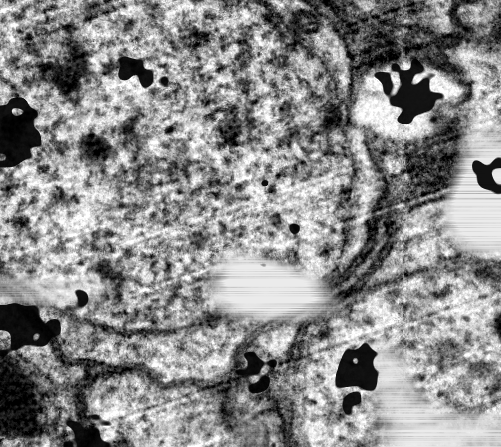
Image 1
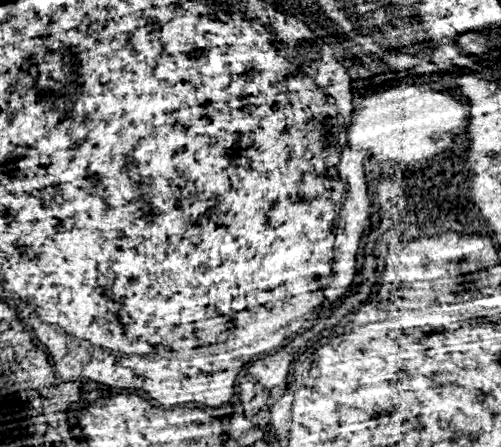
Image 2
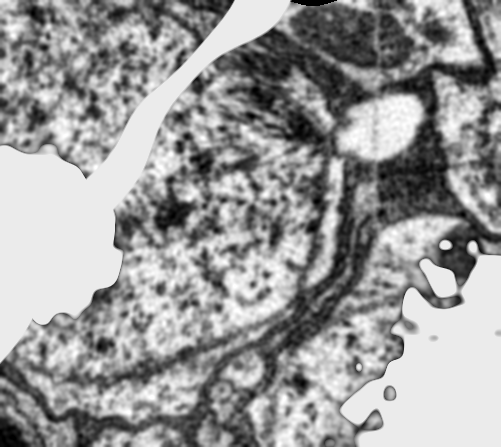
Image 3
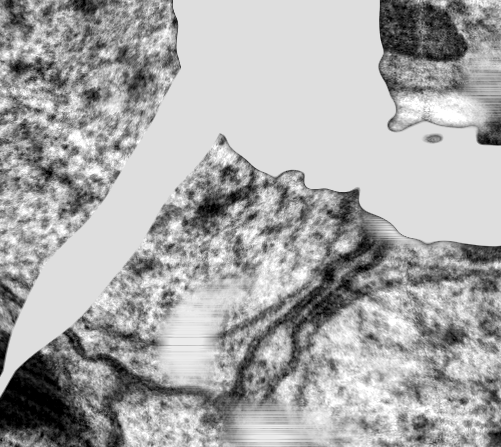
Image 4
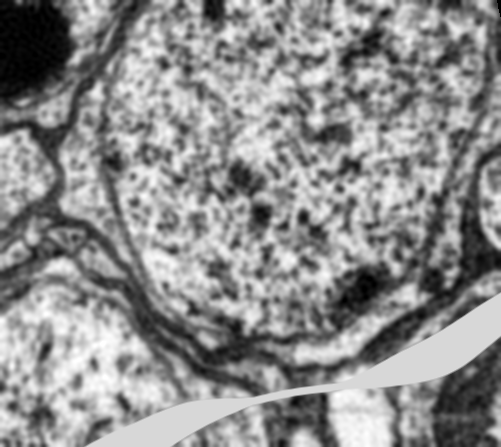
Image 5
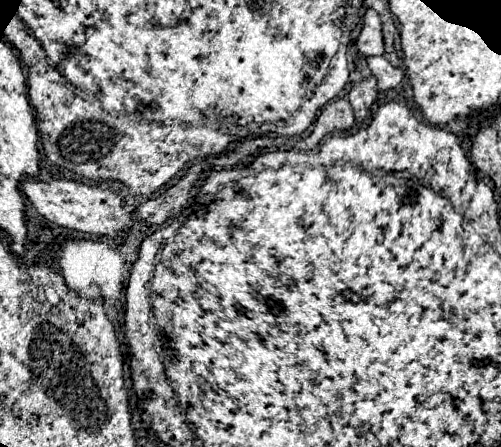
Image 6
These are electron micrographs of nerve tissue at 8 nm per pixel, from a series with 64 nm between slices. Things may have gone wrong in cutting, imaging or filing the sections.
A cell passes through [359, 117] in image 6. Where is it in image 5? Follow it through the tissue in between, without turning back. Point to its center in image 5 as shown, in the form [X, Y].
[68, 239]

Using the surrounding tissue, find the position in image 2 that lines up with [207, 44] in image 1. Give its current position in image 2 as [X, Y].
[208, 60]

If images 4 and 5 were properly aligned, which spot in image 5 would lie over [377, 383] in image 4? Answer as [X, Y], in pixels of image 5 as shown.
[83, 369]

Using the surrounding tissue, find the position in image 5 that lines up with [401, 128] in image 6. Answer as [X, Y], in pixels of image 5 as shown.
[70, 192]

